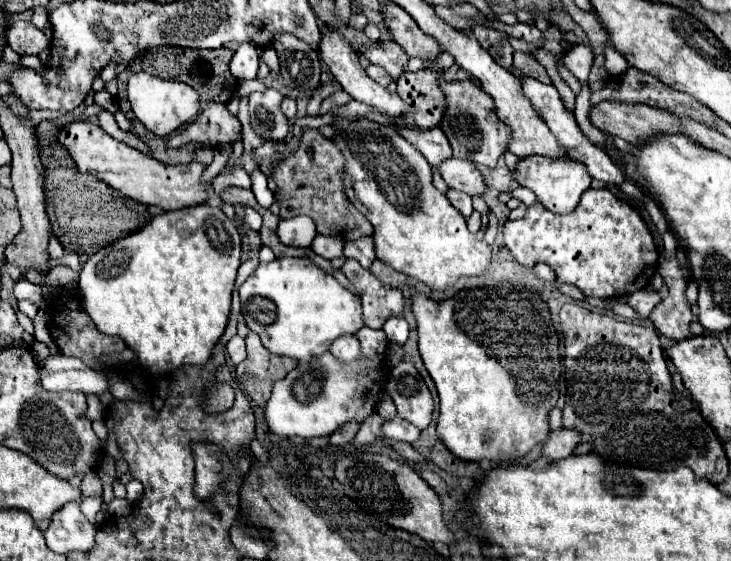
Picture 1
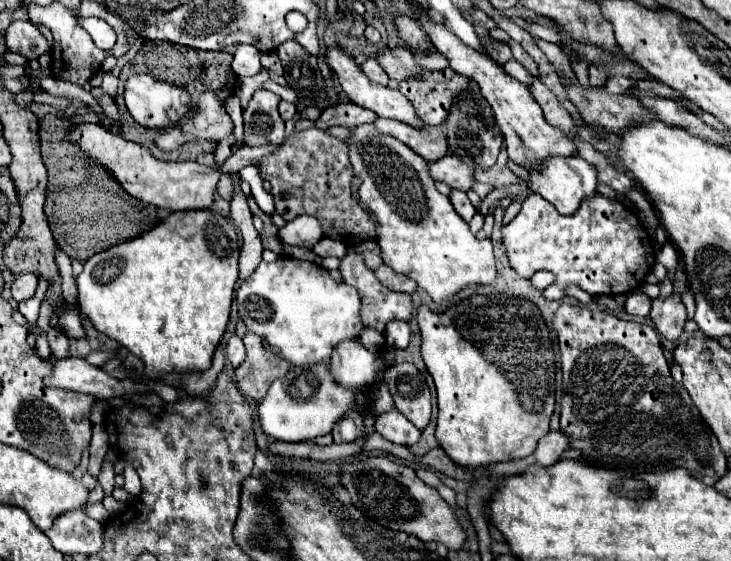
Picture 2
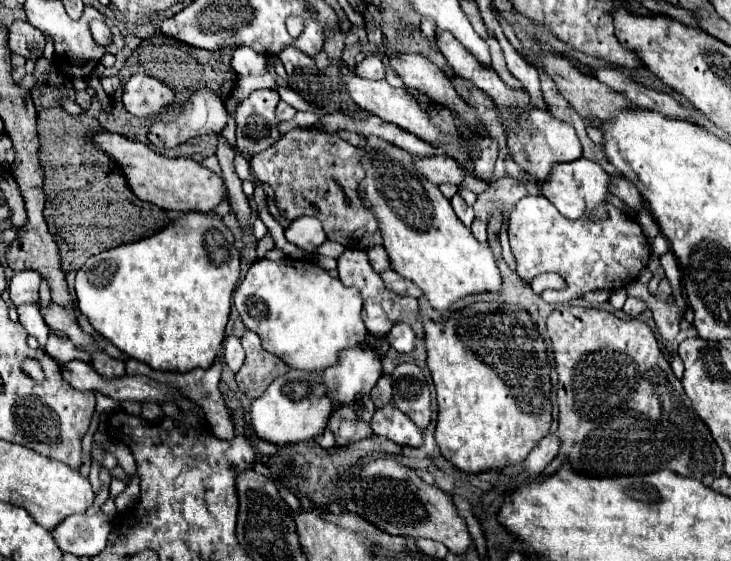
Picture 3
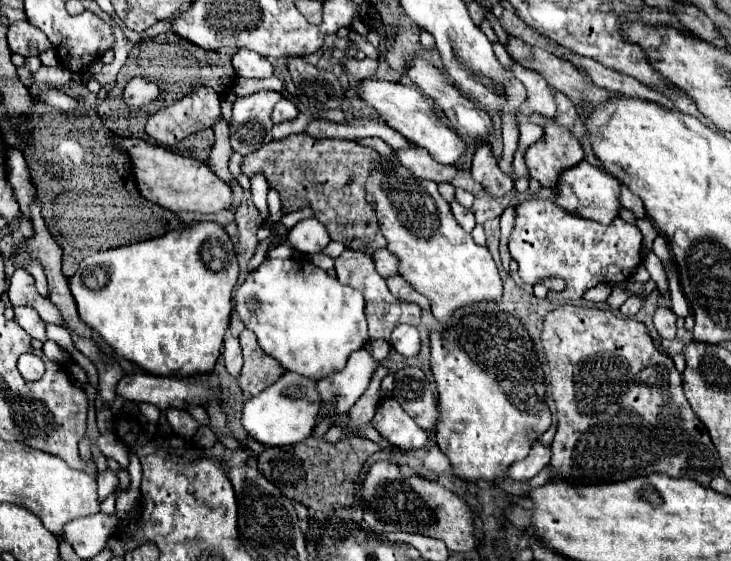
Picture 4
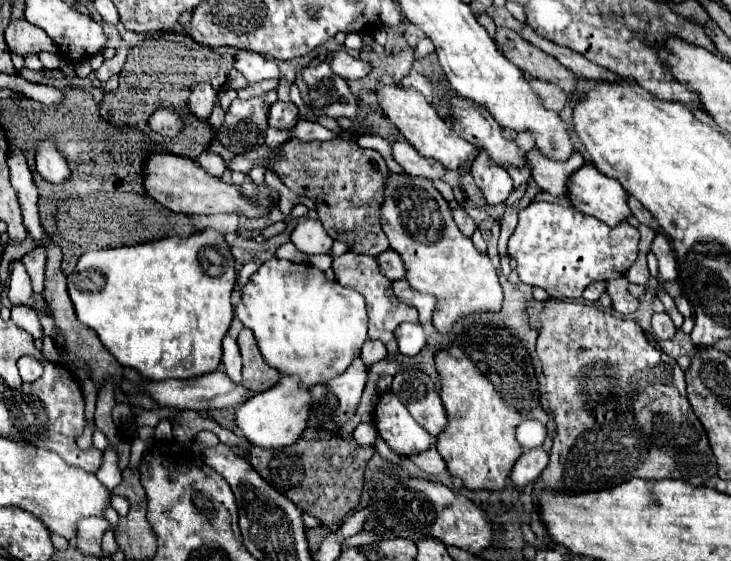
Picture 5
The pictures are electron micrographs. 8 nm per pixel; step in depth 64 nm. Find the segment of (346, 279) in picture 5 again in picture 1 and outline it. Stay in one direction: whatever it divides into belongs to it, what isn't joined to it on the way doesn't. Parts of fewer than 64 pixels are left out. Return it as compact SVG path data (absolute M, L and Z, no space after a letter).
M346 260L346 264L340 268L346 278L356 286L362 310L364 310L364 326L380 330L384 326L384 320L392 314L402 314L404 310L404 296L398 288L386 288L374 274L360 268L356 260Z

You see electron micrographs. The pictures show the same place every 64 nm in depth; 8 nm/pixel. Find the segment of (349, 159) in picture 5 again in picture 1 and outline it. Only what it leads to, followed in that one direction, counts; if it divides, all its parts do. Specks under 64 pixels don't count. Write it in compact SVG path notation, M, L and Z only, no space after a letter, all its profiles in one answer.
M308 130L302 136L300 148L290 158L284 158L274 172L274 180L278 184L276 196L280 200L280 218L294 216L310 216L316 224L318 234L334 236L340 240L356 240L372 234L370 222L350 204L344 196L340 172L344 166L342 152L332 144L332 140L324 138L318 130Z

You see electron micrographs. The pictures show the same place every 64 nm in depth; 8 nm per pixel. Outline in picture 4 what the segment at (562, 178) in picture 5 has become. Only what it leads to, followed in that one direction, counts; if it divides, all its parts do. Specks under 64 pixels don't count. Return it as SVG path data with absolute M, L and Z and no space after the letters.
M554 118L546 120L544 136L524 150L530 176L550 190L556 188L560 170L576 166L580 160L584 160L584 154L578 138Z

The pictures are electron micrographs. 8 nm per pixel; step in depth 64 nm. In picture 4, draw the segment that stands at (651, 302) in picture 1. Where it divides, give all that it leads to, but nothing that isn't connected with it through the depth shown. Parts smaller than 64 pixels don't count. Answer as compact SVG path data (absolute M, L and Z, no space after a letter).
M630 296L624 304L622 304L622 308L620 308L620 312L624 314L624 316L630 316L630 318L634 318L636 314L638 314L638 310L642 308L642 300L638 298L638 296Z

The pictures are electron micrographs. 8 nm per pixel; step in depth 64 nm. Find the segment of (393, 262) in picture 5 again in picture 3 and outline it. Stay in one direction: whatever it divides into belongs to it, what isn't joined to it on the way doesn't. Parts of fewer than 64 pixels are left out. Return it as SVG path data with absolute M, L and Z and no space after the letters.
M382 246L368 248L368 250L366 250L366 254L368 254L368 260L370 260L370 264L372 264L372 268L374 268L376 272L382 272L384 268L390 268L388 254L386 254L386 250L384 250Z

